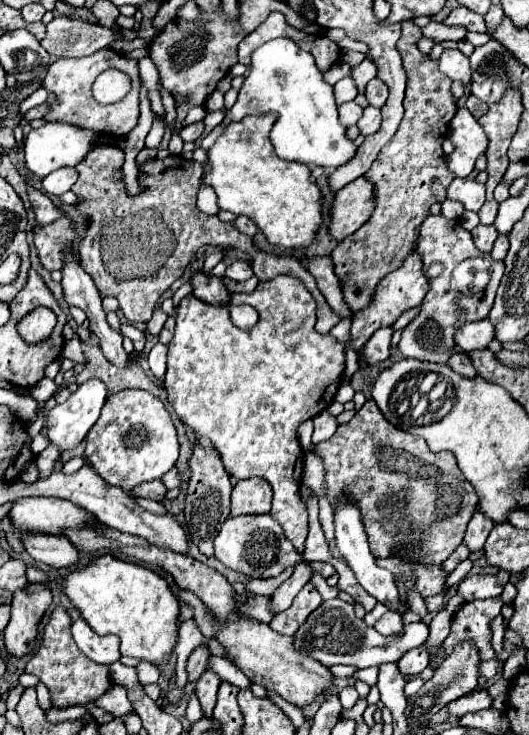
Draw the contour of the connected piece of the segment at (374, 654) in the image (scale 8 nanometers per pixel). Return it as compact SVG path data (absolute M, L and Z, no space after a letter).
M329 599L323 601L309 617L307 621L297 629L293 635L293 647L307 657L317 659L325 667L333 665L355 665L355 667L371 667L385 661L399 661L405 651L423 645L423 641L429 635L429 627L425 623L411 623L405 625L405 633L401 637L381 637L381 639L369 639L369 633L377 633L373 627L367 627L365 621L355 617L353 605L343 599Z

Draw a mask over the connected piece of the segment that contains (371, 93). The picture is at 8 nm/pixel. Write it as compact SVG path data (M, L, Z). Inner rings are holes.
M375 77L375 79L371 79L371 81L367 83L365 97L367 97L367 101L369 101L371 107L381 109L381 107L385 105L385 101L387 101L387 93L389 93L389 87L387 87L381 79Z

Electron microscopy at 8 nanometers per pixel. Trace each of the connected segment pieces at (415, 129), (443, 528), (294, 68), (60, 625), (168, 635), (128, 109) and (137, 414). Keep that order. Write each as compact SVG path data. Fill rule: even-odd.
M411 19L403 21L401 29L403 29L403 35L401 35L401 41L397 43L397 47L399 47L399 51L403 55L403 67L407 71L405 117L403 117L397 133L393 135L393 139L381 149L381 153L377 155L377 159L373 161L369 171L365 173L365 177L375 183L375 199L377 199L377 203L375 203L371 219L359 231L355 231L353 235L345 237L331 253L331 259L335 263L335 273L337 273L337 277L341 281L341 287L343 287L343 297L345 297L347 305L353 309L353 313L369 307L371 301L373 301L377 283L385 275L389 275L391 271L401 267L405 263L405 259L415 251L419 225L429 215L429 207L433 203L445 201L445 189L453 181L453 173L447 169L445 157L443 157L443 149L441 149L441 143L447 139L447 133L449 133L449 121L457 113L457 105L455 105L455 99L451 95L449 79L437 69L437 61L425 57L417 49L419 39L423 37L421 29Z
M367 399L365 405L355 413L355 417L349 423L339 425L331 439L317 443L313 447L313 453L325 461L329 501L333 501L339 489L349 491L347 497L359 501L365 531L375 557L389 557L393 553L401 553L403 557L429 565L443 563L461 545L465 525L469 523L469 517L477 509L479 501L473 485L469 485L455 457L449 451L441 451L437 455L431 453L423 439L393 427L383 417L375 401Z
M273 39L251 53L249 75L245 77L245 83L233 107L227 109L223 106L218 90L207 98L206 106L209 111L222 108L225 119L207 137L203 137L203 149L209 149L229 123L241 121L245 115L263 113L277 115L271 141L277 155L287 161L337 169L339 165L349 161L357 149L353 141L345 139L345 127L339 123L337 117L333 87L323 81L323 73L317 69L313 57L303 51L293 39Z
M59 605L51 613L51 617L49 617L45 629L43 629L41 645L37 647L37 651L33 653L33 657L25 665L25 673L37 675L49 687L53 709L65 709L69 705L87 705L87 703L99 699L101 695L105 695L111 687L109 667L101 665L101 663L95 663L95 661L89 661L73 645L69 625L71 625L71 617L65 611L65 607Z
M103 555L97 561L93 561L91 565L67 575L63 587L65 587L65 593L71 599L71 603L81 611L81 617L91 625L91 629L95 633L99 633L99 635L111 633L121 639L121 655L143 659L157 667L165 665L171 659L171 655L177 647L177 639L179 639L177 637L179 635L179 601L163 577L159 577L157 573L153 573L145 567L119 561L111 555Z
M109 47L99 49L97 53L93 53L89 57L81 57L81 59L57 59L55 63L49 65L45 85L49 87L49 91L53 91L57 95L57 101L51 105L51 113L45 115L47 119L73 123L73 125L83 127L83 129L95 129L95 131L111 135L111 137L125 137L137 125L137 119L139 119L139 91L141 91L137 59L125 57L123 53L111 51ZM109 67L115 67L115 69L127 73L131 77L133 89L119 103L103 107L93 99L91 85L93 85L95 77L99 73L103 73L105 69L109 69Z
M123 389L109 395L87 439L87 461L109 485L117 485L123 491L131 491L145 481L161 479L179 457L177 431L169 413L157 397L143 389Z

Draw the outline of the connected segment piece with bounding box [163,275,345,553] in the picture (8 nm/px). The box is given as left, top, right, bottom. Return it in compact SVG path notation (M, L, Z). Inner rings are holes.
M279 275L261 285L263 291L259 287L255 295L231 295L227 305L209 305L193 295L179 303L177 327L169 343L163 387L169 393L169 403L183 425L187 425L199 439L209 439L211 447L219 451L229 475L235 479L263 477L271 483L275 493L271 517L279 521L293 547L303 553L307 537L307 509L301 503L299 487L305 451L299 445L297 429L303 421L315 417L333 401L345 369L345 353L343 345L331 335L319 335L315 331L315 299L299 279ZM241 303L255 307L259 313L259 323L249 331L237 329L229 319L229 307Z

